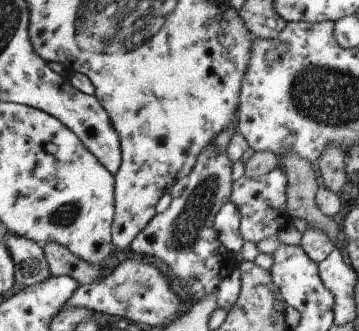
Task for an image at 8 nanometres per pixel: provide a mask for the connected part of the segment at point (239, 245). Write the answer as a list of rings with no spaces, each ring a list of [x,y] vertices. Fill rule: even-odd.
[[[231,202],[223,204],[223,207],[215,215],[213,229],[217,231],[217,237],[221,245],[235,255],[244,247],[244,239],[241,236],[240,214],[237,205]]]

